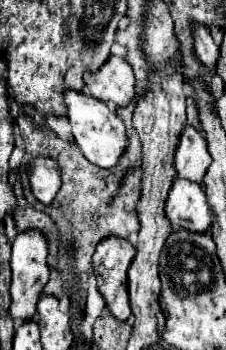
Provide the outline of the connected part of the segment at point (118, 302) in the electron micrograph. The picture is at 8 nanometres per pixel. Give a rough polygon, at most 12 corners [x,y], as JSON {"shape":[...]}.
{"shape":[[104,238],[94,252],[98,292],[128,320],[128,266],[136,248]]}

